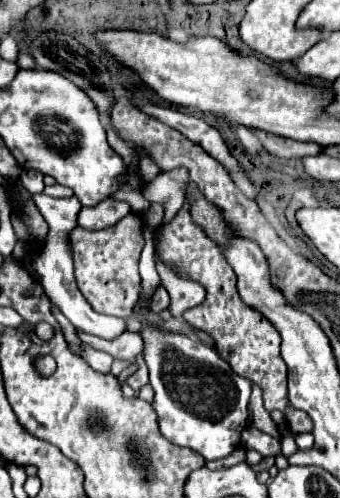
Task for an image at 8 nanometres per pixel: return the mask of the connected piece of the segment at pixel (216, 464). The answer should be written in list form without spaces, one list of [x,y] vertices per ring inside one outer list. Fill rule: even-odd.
[[[239,446],[237,450],[233,450],[227,458],[223,460],[213,460],[213,462],[207,462],[207,468],[211,470],[217,470],[217,468],[227,468],[227,466],[233,466],[233,464],[239,464],[239,462],[245,462],[245,448]]]

